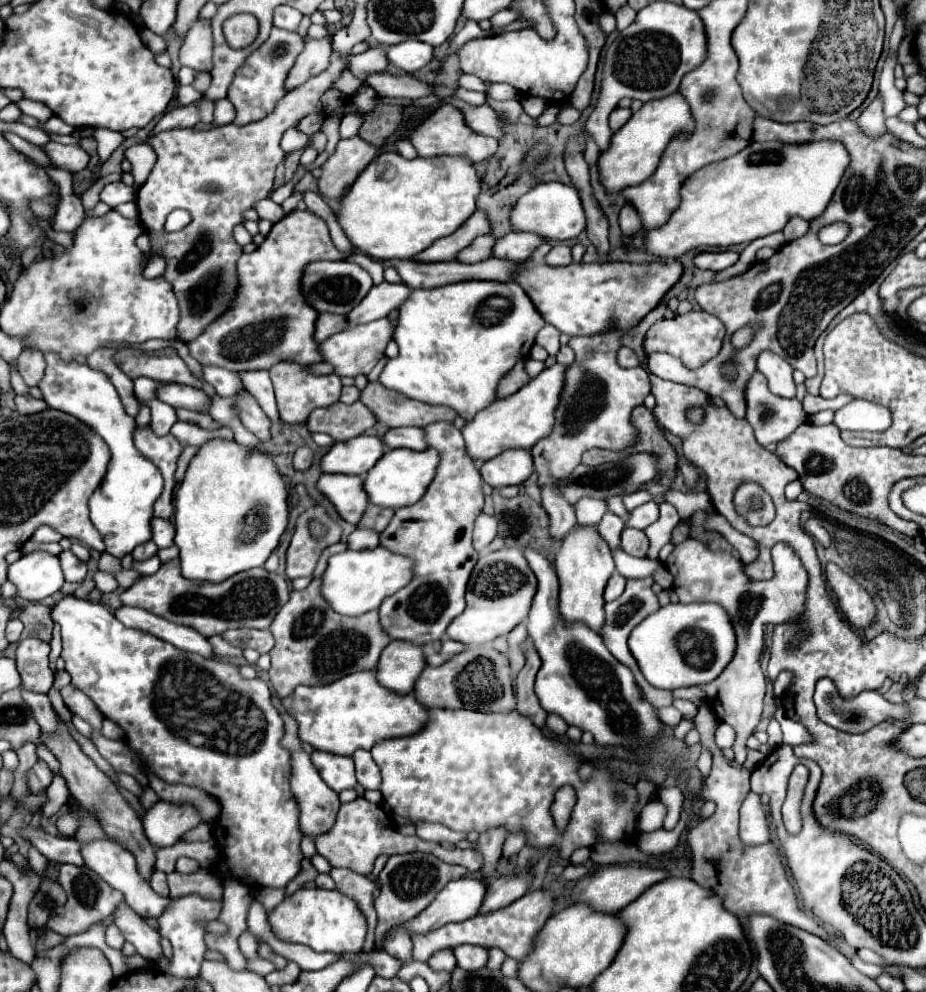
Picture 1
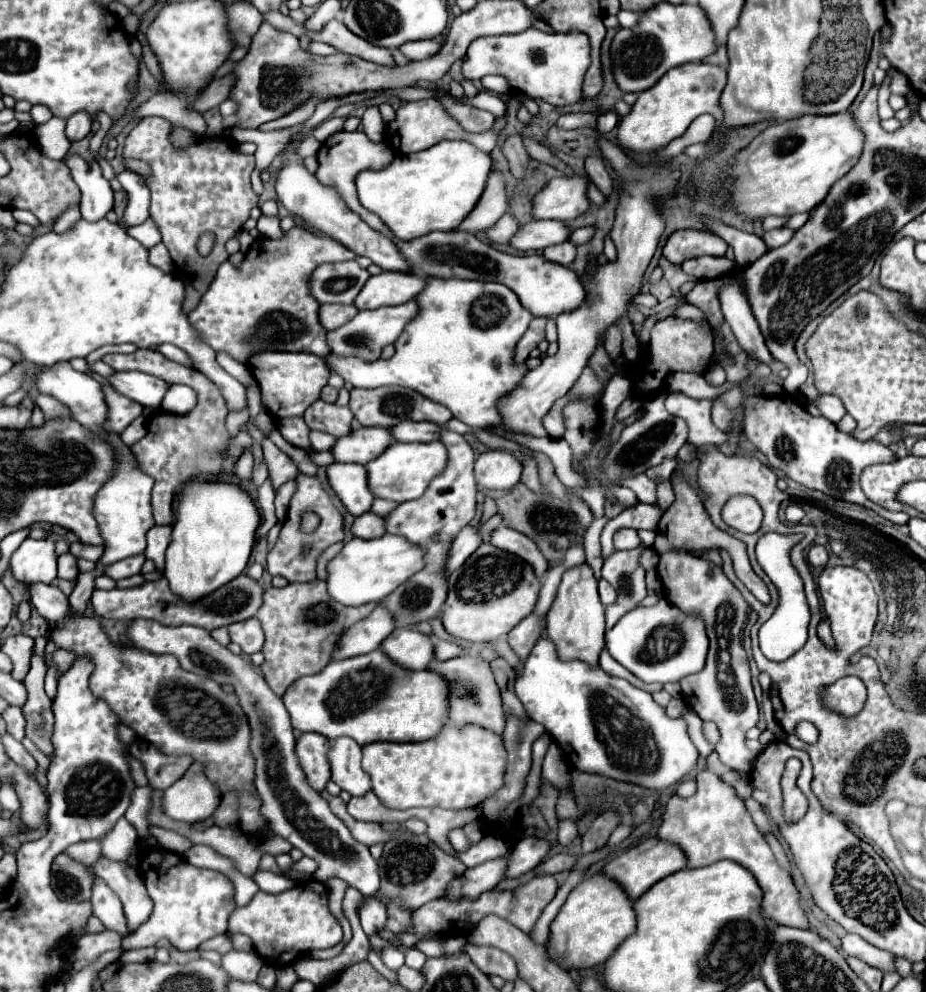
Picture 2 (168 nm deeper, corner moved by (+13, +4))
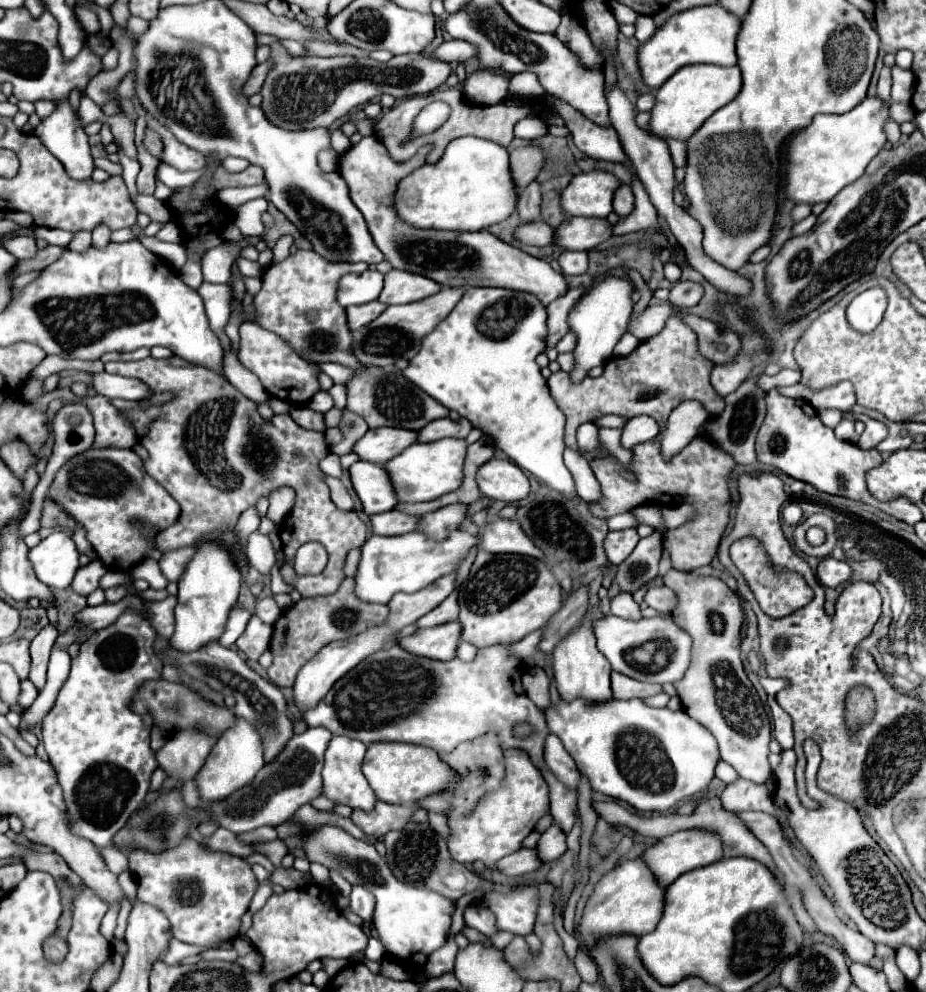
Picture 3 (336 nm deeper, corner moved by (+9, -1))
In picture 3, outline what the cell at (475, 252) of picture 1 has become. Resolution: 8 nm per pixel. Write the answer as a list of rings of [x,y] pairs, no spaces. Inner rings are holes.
[[[531,222],[519,226],[515,238],[531,246],[549,246],[555,242],[555,228],[545,222]]]

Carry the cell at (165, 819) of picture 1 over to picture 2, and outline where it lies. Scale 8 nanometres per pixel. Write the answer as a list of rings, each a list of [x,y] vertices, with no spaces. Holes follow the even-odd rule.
[[[193,763],[185,777],[163,791],[163,813],[173,821],[195,823],[211,817],[221,801],[221,793],[209,783],[203,765]]]

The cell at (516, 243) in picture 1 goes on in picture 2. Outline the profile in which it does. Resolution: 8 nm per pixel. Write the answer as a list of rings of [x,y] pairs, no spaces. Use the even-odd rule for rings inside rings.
[[[531,221],[517,229],[509,245],[517,251],[535,251],[569,239],[569,231],[561,221]]]

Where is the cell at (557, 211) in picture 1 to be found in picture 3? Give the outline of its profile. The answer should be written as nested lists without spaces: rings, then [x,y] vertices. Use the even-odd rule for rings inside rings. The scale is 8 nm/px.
[[[603,170],[581,172],[561,192],[561,206],[569,216],[595,216],[607,218],[613,210],[613,194],[621,186],[621,180]]]

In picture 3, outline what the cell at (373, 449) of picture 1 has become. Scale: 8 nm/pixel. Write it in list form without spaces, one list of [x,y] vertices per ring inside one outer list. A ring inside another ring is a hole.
[[[373,428],[373,430],[367,430],[367,434],[355,444],[353,452],[359,454],[361,460],[385,464],[415,442],[417,442],[415,430]]]

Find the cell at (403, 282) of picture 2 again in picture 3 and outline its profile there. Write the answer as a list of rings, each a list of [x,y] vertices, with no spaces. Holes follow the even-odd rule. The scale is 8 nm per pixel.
[[[391,270],[385,274],[385,290],[379,300],[385,304],[409,304],[417,302],[429,294],[437,294],[443,286],[421,274],[411,274],[405,270]]]

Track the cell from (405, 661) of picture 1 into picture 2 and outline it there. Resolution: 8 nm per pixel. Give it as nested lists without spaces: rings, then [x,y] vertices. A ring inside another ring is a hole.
[[[395,629],[379,649],[407,671],[423,671],[433,659],[433,641],[415,629]]]

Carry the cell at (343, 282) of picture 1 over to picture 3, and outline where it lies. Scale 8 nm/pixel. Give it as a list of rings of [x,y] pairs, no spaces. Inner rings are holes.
[[[365,270],[363,274],[347,274],[339,282],[337,298],[343,308],[353,304],[367,304],[379,298],[383,290],[383,274],[379,270]]]

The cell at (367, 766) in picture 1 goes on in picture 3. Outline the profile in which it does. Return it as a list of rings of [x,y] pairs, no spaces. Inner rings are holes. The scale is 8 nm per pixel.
[[[333,736],[325,752],[323,766],[323,796],[333,800],[335,804],[347,804],[351,810],[373,810],[377,798],[369,782],[361,772],[361,762],[365,754],[365,744],[359,740],[351,740],[345,736]]]

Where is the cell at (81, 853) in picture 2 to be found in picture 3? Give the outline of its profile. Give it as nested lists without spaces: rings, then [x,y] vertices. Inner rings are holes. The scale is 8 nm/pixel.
[[[105,848],[105,850],[101,850],[101,856],[105,856],[105,860],[107,860],[105,864],[109,864],[109,870],[113,874],[119,876],[121,872],[127,870],[127,854],[113,850],[113,848]]]

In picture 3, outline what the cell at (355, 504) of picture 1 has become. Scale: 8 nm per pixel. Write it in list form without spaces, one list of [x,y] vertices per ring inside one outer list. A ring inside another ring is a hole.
[[[355,462],[351,468],[353,486],[363,502],[363,510],[371,514],[381,514],[393,510],[399,500],[395,496],[389,472],[373,462]]]

